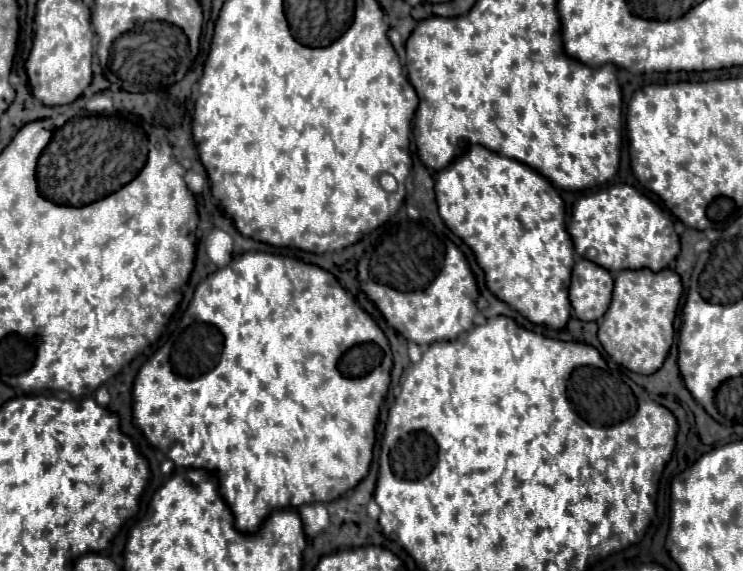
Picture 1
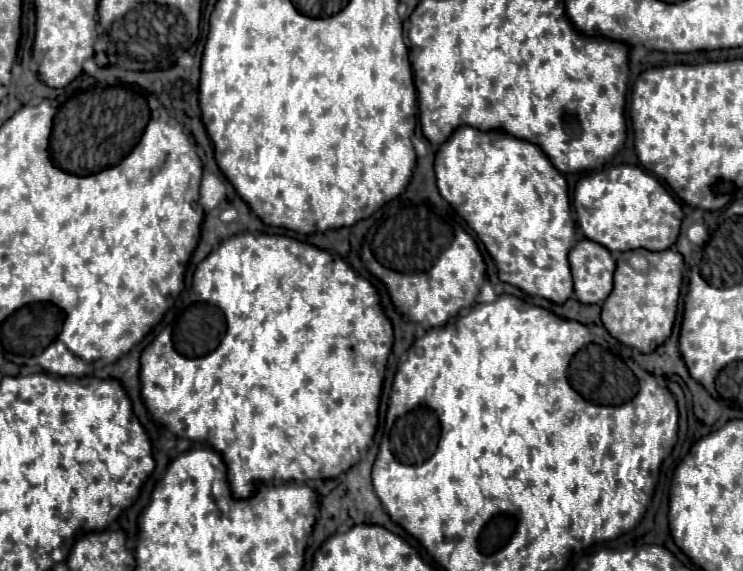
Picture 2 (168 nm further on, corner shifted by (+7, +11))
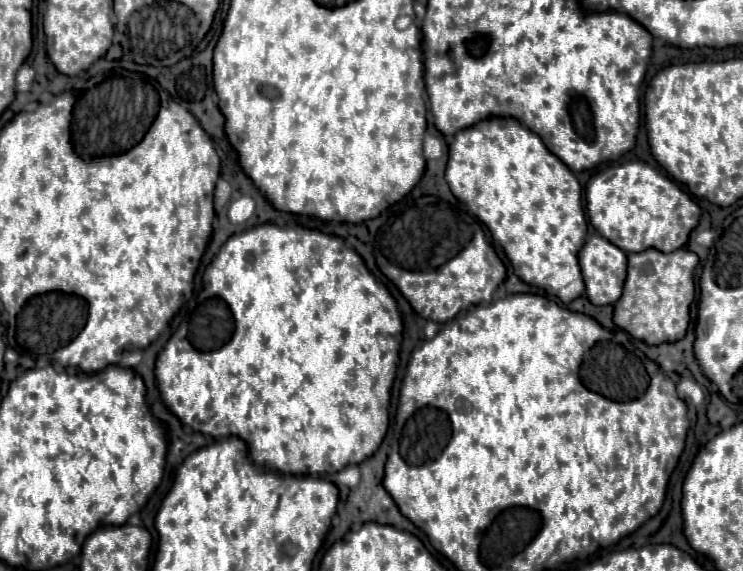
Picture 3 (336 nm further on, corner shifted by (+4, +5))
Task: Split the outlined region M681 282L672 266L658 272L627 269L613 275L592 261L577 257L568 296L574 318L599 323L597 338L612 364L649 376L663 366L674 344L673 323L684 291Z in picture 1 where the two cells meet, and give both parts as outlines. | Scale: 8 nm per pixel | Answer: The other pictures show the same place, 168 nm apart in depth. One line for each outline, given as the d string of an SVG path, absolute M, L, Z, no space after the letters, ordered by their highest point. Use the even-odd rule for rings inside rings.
M577 257L568 292L573 317L599 323L611 303L613 289L612 273L592 261Z
M671 266L658 272L627 269L613 276L612 300L598 324L597 338L612 364L632 373L653 375L663 366L674 344L673 323L684 291L680 275Z

